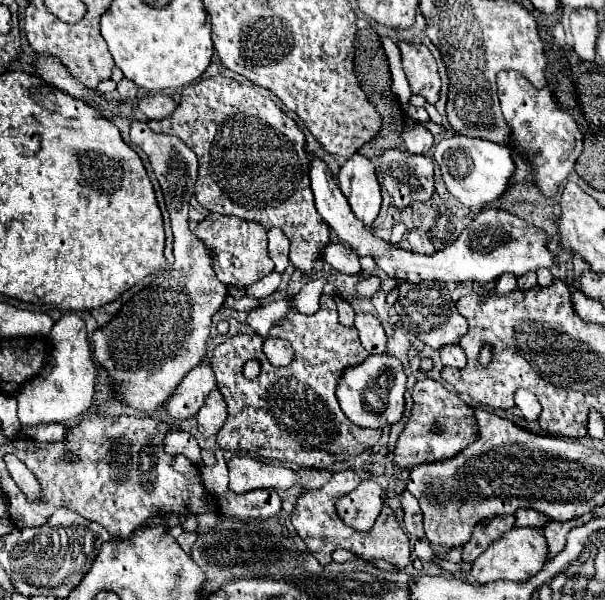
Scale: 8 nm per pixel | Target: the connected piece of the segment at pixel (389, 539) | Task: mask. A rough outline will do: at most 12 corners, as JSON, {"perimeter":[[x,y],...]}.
{"perimeter":[[352,469],[304,491],[292,525],[322,565],[336,549],[410,565],[408,535],[388,503],[372,531],[336,511],[358,487]]}

